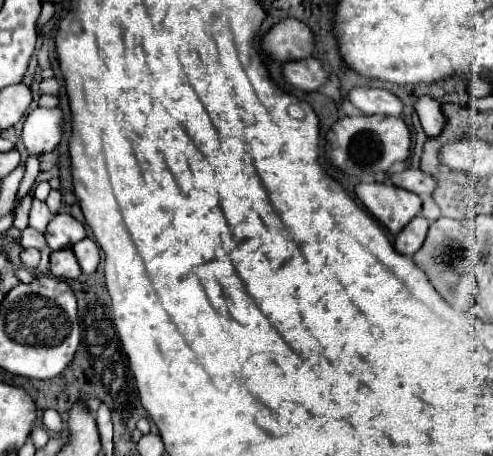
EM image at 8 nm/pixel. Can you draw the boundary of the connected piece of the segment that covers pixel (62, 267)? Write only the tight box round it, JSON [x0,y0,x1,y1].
[51,248,81,280]

